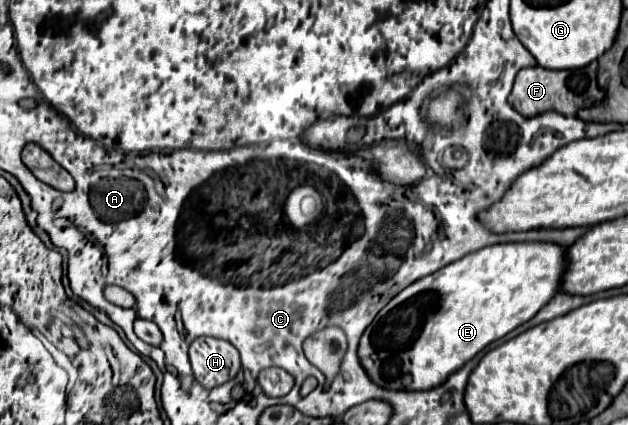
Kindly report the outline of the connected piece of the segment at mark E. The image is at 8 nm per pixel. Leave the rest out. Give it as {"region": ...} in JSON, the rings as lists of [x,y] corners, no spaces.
{"region":[[[504,242],[466,254],[464,258],[444,266],[442,270],[412,282],[376,314],[358,346],[362,366],[366,366],[368,374],[374,378],[374,382],[378,382],[378,386],[394,390],[398,388],[400,372],[412,372],[412,382],[404,388],[434,388],[442,384],[454,370],[460,370],[488,344],[500,340],[520,324],[534,318],[560,292],[566,266],[568,246],[562,246],[558,242]]]}

